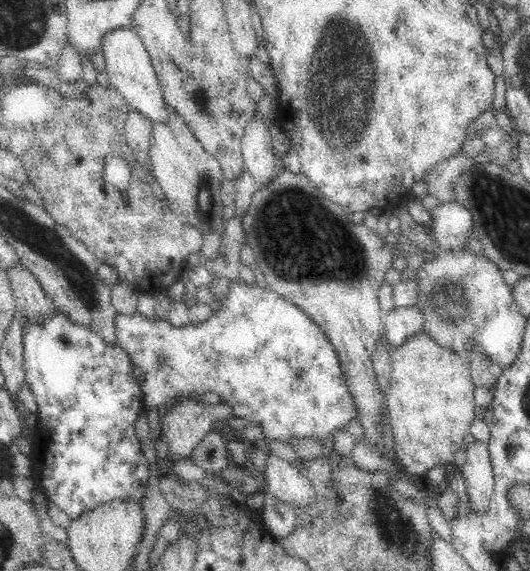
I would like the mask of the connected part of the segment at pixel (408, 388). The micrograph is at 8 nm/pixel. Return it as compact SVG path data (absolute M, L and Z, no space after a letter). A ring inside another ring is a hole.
M421 331L408 337L408 340L392 353L391 359L391 383L385 398L389 423L392 426L394 459L402 465L411 479L423 478L430 469L443 464L453 466L453 455L469 441L468 429L476 418L473 412L475 384L467 359L453 354L451 348L437 344Z

